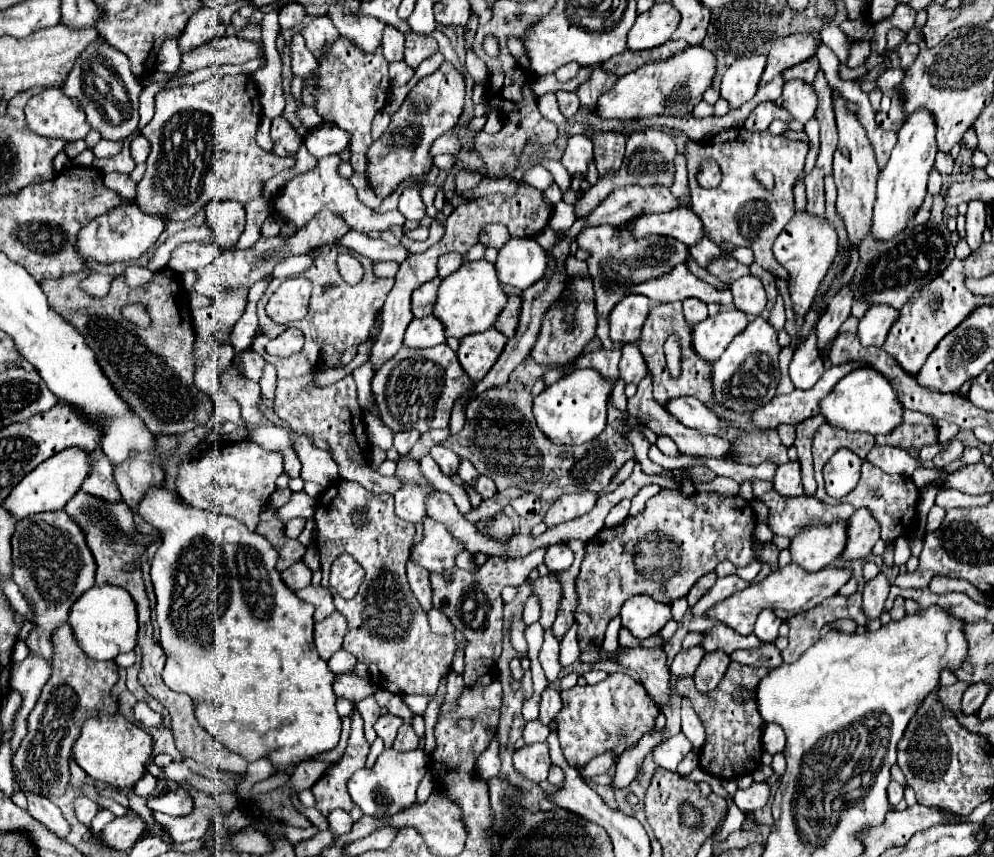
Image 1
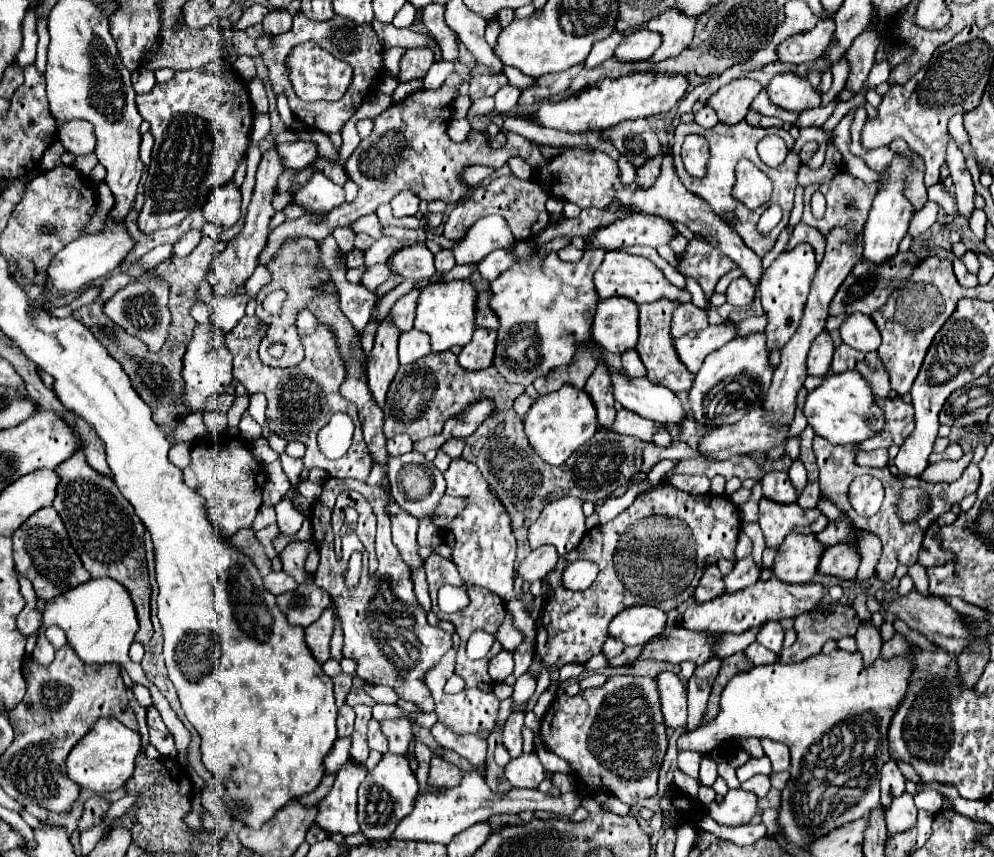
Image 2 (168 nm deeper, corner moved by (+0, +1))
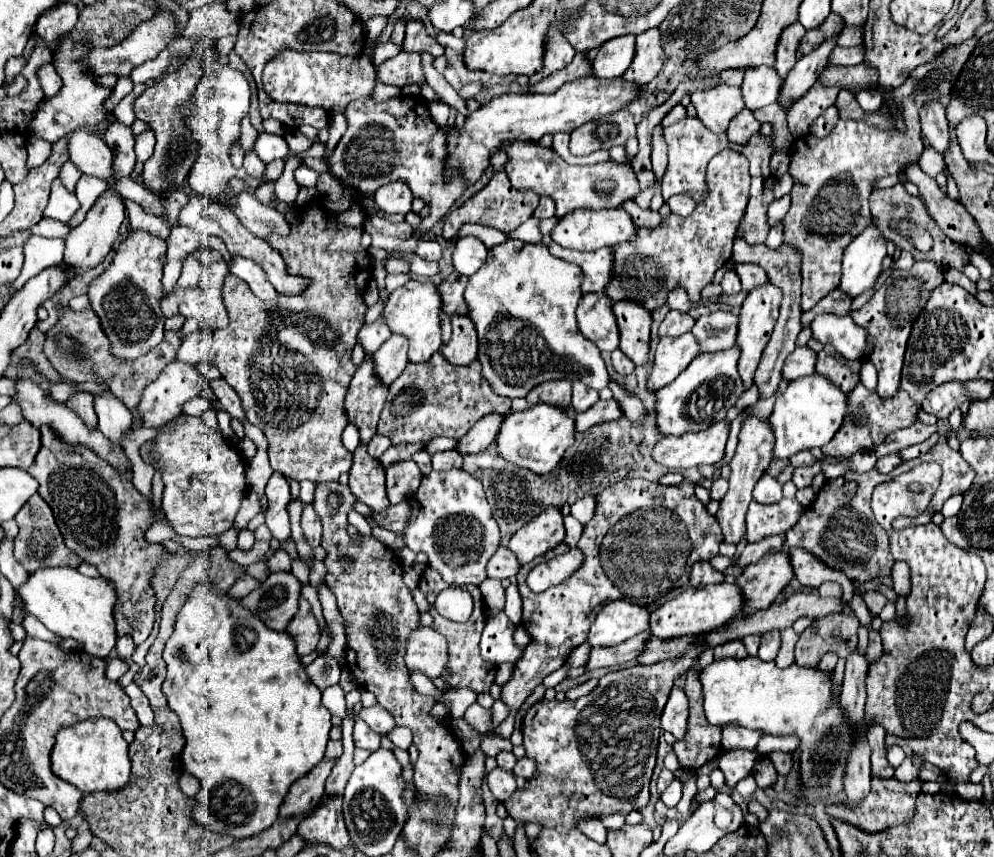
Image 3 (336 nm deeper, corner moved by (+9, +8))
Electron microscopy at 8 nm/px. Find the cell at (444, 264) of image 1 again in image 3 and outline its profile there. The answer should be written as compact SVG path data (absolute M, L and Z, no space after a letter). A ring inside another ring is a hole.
M421 241L415 253L425 261L439 261L441 259L441 245L437 241Z

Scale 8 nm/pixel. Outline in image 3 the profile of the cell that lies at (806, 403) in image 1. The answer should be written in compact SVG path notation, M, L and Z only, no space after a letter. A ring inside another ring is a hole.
M719 421L701 433L685 433L685 437L663 437L651 451L653 461L667 469L691 469L713 465L723 459L729 425Z

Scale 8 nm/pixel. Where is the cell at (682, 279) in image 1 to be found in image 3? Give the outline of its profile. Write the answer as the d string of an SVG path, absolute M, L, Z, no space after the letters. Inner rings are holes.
M557 243L549 245L549 253L553 257L559 257L563 261L575 263L583 271L583 283L581 291L583 293L593 293L605 289L611 277L611 265L613 265L613 251L609 247L597 249L597 251L575 251L575 249L563 249Z

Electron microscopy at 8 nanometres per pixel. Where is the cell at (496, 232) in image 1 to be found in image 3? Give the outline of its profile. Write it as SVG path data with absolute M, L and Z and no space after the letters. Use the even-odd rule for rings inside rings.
M505 241L489 249L485 265L477 271L477 275L471 275L467 281L465 303L469 307L469 319L475 323L479 337L479 361L483 365L481 377L491 385L493 393L517 399L525 397L525 393L533 387L553 379L579 379L595 391L601 391L611 383L599 349L581 335L575 321L577 301L583 295L579 289L581 281L581 269L553 257L545 245Z

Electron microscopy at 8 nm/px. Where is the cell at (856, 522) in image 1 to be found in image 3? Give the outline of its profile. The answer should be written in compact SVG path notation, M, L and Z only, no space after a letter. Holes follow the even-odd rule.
M789 547L787 553L789 553L789 563L793 567L793 573L803 587L819 589L821 583L835 581L841 585L845 593L845 601L849 601L855 595L855 587L843 573L837 573L835 569L825 569L825 565L821 565L821 561L817 561L811 553L805 553L803 549L793 549L793 547Z

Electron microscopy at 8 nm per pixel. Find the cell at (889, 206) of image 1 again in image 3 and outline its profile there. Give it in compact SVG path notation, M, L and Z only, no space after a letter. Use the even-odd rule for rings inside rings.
M871 225L845 249L839 289L847 297L855 299L875 287L875 281L881 275L881 263L887 255L885 247L887 241L879 235L877 227Z

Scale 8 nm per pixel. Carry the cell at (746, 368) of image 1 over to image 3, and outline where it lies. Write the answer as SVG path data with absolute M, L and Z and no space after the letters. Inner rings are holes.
M737 347L721 353L703 353L693 359L693 365L681 373L673 383L655 393L655 427L661 435L683 435L689 431L703 431L721 421L741 397L743 385L737 377Z

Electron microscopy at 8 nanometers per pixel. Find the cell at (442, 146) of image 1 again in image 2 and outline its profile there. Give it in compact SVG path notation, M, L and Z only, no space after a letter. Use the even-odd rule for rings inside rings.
M466 118L462 120L452 120L448 126L448 136L452 142L464 142L470 132L470 122Z

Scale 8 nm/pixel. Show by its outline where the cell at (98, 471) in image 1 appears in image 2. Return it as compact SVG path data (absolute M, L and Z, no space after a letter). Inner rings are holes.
M76 422L76 426L78 426L78 434L82 436L86 462L88 462L96 472L100 472L102 476L112 478L112 472L110 472L110 468L108 468L108 464L106 464L106 454L104 454L104 448L102 448L102 440L98 440L98 436L94 436L94 430L92 430L88 424Z

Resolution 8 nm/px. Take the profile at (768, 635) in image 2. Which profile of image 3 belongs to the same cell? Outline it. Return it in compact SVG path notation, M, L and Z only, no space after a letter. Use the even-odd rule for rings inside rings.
M769 631L769 633L761 635L761 645L759 645L757 657L763 659L763 661L773 661L779 653L779 647L781 647L779 631Z

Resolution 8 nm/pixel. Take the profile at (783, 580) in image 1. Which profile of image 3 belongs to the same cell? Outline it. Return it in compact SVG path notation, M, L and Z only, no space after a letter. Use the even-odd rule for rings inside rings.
M717 583L703 587L689 587L681 595L671 601L665 601L649 615L649 631L657 639L673 639L683 635L699 635L709 629L717 629L725 625L729 619L735 619L743 609L741 591L737 591L735 583Z

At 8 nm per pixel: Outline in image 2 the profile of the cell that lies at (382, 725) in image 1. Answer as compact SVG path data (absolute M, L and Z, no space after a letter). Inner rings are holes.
M370 720L370 722L368 722L368 746L370 746L372 750L382 752L382 754L388 750L386 736L382 734L378 720Z

